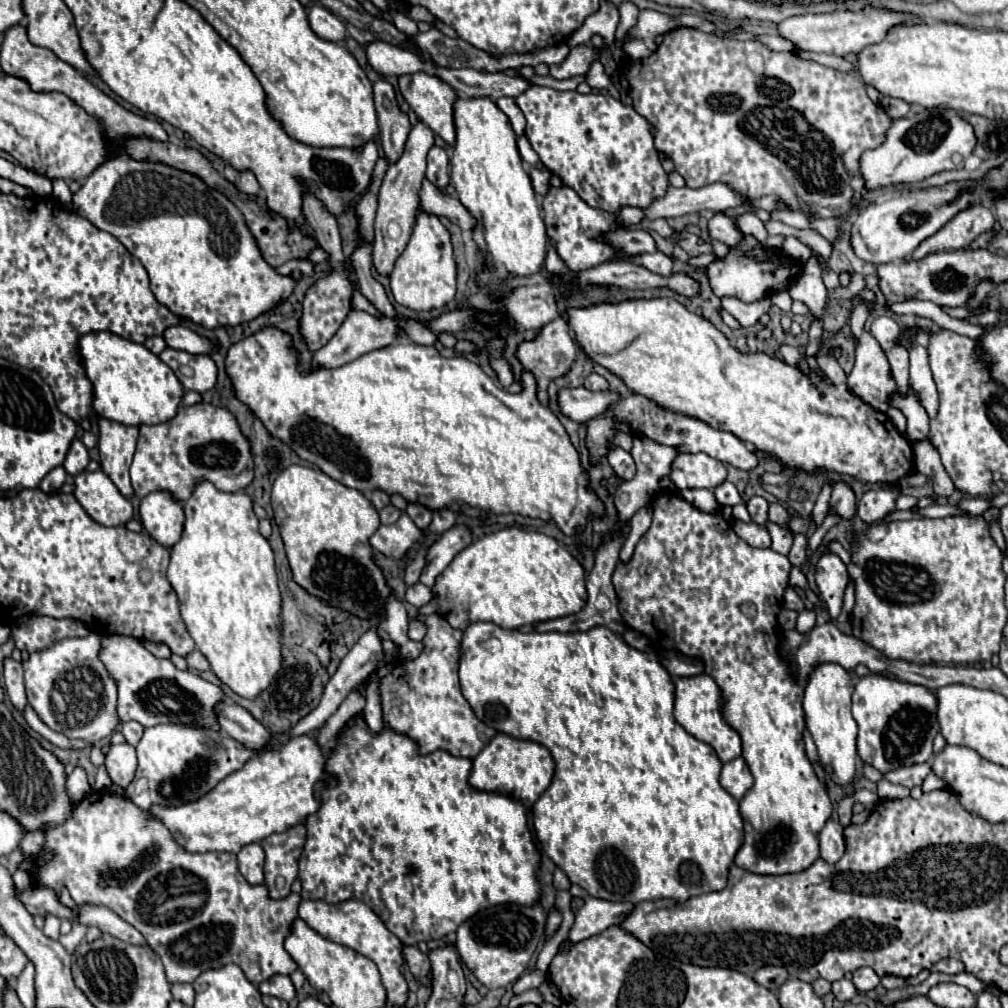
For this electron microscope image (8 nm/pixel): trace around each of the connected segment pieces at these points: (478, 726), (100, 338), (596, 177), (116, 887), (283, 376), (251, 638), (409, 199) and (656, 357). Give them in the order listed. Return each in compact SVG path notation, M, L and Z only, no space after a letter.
M435 614L419 616L419 620L427 626L421 656L411 662L397 662L393 672L381 680L383 722L395 732L411 736L423 754L447 750L453 756L473 760L497 732L475 718L471 706L459 690L457 662L463 632L451 628L441 616Z
M91 332L79 338L77 354L93 386L95 414L125 426L161 424L175 416L183 398L183 386L173 370L143 344L131 342L113 332Z
M531 84L523 94L515 98L517 106L527 118L525 136L533 150L541 158L543 166L557 174L565 186L573 188L589 206L613 212L619 206L649 206L655 198L663 196L669 182L667 172L659 162L659 154L653 146L651 124L639 116L631 106L623 106L613 96L603 94L579 94L579 92L557 92L553 88Z
M107 790L91 792L67 822L47 832L45 848L51 848L55 856L35 872L35 882L57 892L61 886L67 886L77 904L103 904L119 914L119 918L147 938L149 948L161 958L171 984L193 982L201 972L221 968L229 962L237 964L253 984L261 984L275 974L291 974L297 968L285 952L283 940L291 932L291 922L297 918L301 896L291 894L283 900L271 900L263 884L251 886L239 874L235 854L185 852L159 820L153 820L129 798L117 798Z
M265 326L263 330L231 344L227 350L227 356L225 356L225 370L227 370L227 376L231 378L235 398L239 398L239 402L243 402L251 410L251 414L263 422L263 426L267 428L267 432L273 438L279 438L283 444L287 444L301 460L307 460L307 462L319 466L327 476L335 478L337 482L341 482L349 488L355 488L359 492L369 492L375 488L385 490L387 494L397 492L407 502L419 502L431 510L439 510L439 508L453 510L455 508L457 512L463 512L465 516L485 516L485 512L487 514L517 514L519 512L519 514L529 516L529 518L555 520L557 526L561 528L561 532L565 532L565 534L579 532L585 526L587 514L601 514L603 512L601 500L591 490L587 490L589 480L583 474L577 450L571 446L565 428L561 426L557 416L539 402L537 382L529 370L521 372L519 382L521 382L523 390L519 394L509 394L507 390L499 388L477 364L473 364L467 358L443 358L435 346L419 346L415 342L399 340L397 344L363 354L357 360L343 364L339 368L311 368L311 370L303 372L299 354L293 346L293 338L287 332L273 328L273 326Z
M199 482L199 486L195 486L191 498L183 504L183 512L185 512L185 524L183 524L183 536L181 540L171 548L171 564L169 564L169 572L167 572L167 580L173 586L177 598L179 598L179 608L181 608L181 618L187 626L187 632L191 634L191 638L195 640L195 648L199 652L203 652L211 664L211 670L219 676L221 682L225 682L235 694L243 696L243 698L255 698L261 690L265 690L273 676L277 674L279 666L281 666L281 594L279 594L279 586L277 586L277 572L275 572L275 562L273 562L273 550L269 546L269 542L259 534L259 520L253 512L253 500L245 494L245 492L221 492L217 490L211 482Z
M423 122L413 126L399 162L393 162L387 168L387 174L383 178L381 192L379 192L379 208L375 218L375 244L373 244L373 266L383 276L389 276L389 272L395 268L397 258L401 256L401 252L405 250L411 238L417 206L419 206L419 186L425 178L425 158L433 142L435 142L435 136L429 126L425 126Z
M651 298L651 300L623 300L623 302L601 302L601 304L591 304L587 308L565 308L563 314L567 314L567 322L569 322L569 330L573 332L573 340L577 342L577 346L581 346L581 350L599 366L605 366L611 374L619 376L629 390L633 390L635 394L643 394L645 398L651 398L653 402L659 402L659 406L667 408L667 410L675 410L677 414L687 414L689 418L699 418L701 422L711 424L717 430L727 430L731 434L735 434L737 438L741 438L743 442L753 442L759 450L767 450L771 456L775 456L777 460L781 460L783 464L791 466L791 468L801 468L807 472L847 472L851 476L857 476L861 482L883 482L883 484L895 484L897 480L905 478L907 474L913 472L913 450L911 444L907 442L907 438L893 426L893 422L889 420L887 414L871 408L869 404L865 404L861 398L857 398L855 394L851 394L847 390L847 376L843 372L843 368L831 358L827 356L827 352L817 354L817 364L819 368L825 372L825 378L819 378L811 372L811 376L803 376L795 366L789 366L773 356L767 354L741 354L737 352L729 340L703 316L689 312L683 304L679 304L673 298Z

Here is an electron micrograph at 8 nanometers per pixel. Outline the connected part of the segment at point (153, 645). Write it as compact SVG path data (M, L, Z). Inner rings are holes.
M143 642L143 646L157 658L171 658L171 650L169 646L165 644L159 644L159 642Z

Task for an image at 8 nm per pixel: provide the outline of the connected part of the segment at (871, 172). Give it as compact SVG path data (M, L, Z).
M929 108L929 112L921 112L911 118L899 118L887 130L883 144L875 150L867 150L861 156L865 188L873 192L889 184L915 184L937 172L963 168L963 162L973 152L975 142L977 138L973 126L967 122L967 118L963 118L961 112L955 110Z

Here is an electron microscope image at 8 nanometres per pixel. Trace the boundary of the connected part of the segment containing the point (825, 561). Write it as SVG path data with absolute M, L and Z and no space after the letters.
M825 552L817 566L815 566L815 584L819 588L821 598L827 604L827 612L831 618L837 618L841 608L843 608L843 594L845 588L849 584L849 576L847 576L847 568L843 564L843 560L833 554L833 552Z

